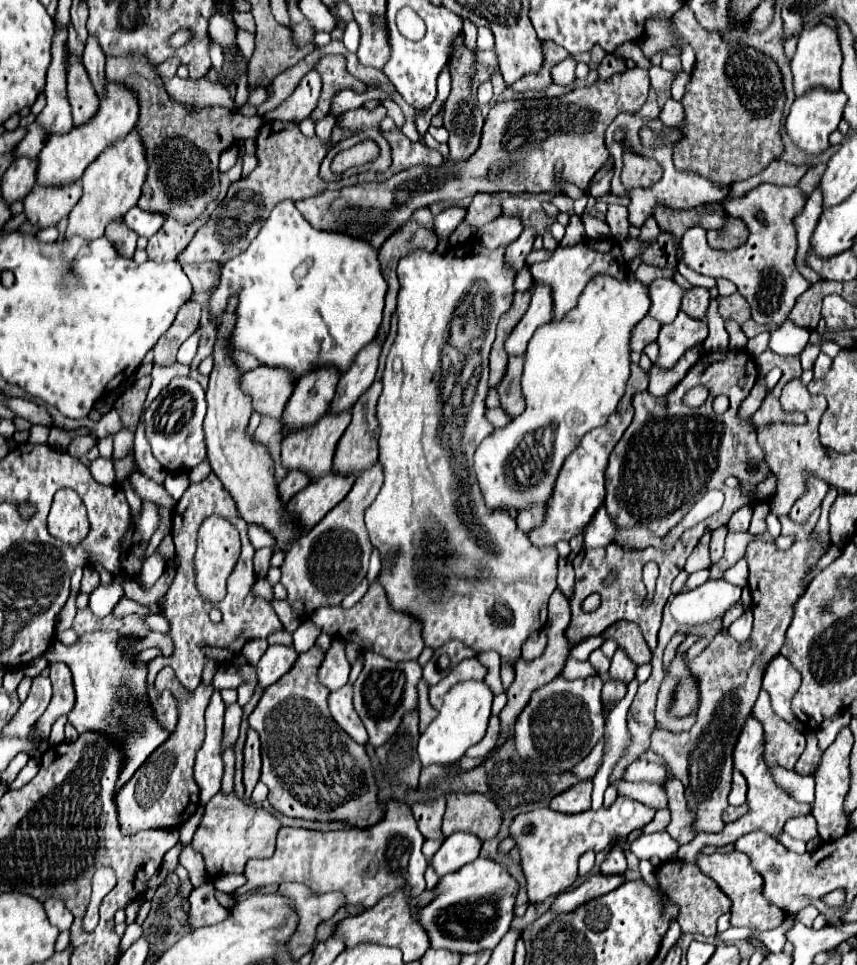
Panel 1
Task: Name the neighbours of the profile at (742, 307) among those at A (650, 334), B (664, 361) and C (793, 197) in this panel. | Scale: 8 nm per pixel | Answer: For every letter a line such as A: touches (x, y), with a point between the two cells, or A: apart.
A: apart
B: apart
C: touches (746, 301)

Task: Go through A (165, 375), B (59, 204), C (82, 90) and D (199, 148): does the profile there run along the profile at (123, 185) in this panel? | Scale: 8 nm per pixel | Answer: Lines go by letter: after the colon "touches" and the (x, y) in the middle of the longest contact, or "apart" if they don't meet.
A: apart
B: touches (79, 199)
C: apart
D: touches (147, 162)

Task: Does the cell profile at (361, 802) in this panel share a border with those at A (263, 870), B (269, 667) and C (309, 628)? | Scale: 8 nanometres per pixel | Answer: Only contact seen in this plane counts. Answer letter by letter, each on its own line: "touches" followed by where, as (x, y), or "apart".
A: touches (371, 825)
B: touches (284, 674)
C: touches (307, 650)

